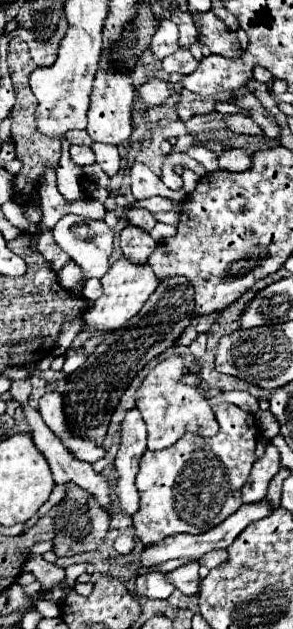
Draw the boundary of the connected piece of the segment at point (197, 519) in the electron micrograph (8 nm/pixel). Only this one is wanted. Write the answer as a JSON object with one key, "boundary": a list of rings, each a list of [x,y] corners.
{"boundary":[[[234,404],[217,405],[215,413],[221,427],[215,437],[185,433],[175,445],[143,455],[137,473],[141,507],[133,515],[135,533],[143,543],[157,543],[177,533],[205,533],[243,505],[241,485],[257,459],[257,423],[251,413]]]}

